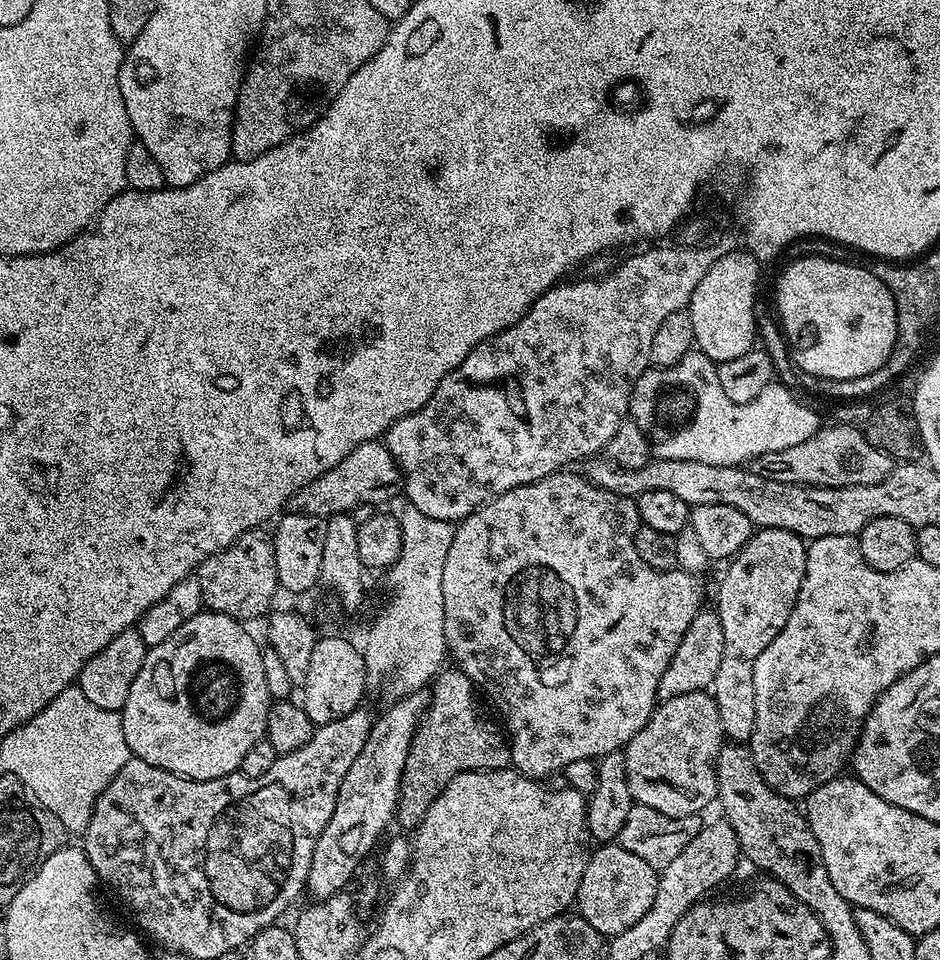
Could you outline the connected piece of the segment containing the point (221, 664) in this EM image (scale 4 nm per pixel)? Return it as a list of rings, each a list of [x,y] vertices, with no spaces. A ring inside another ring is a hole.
[[[200,611],[197,616],[190,618],[166,642],[148,649],[146,658],[142,662],[142,670],[138,670],[138,678],[134,678],[134,686],[130,686],[130,694],[126,694],[126,706],[120,709],[122,734],[126,734],[126,746],[135,759],[150,762],[150,766],[158,766],[167,772],[185,776],[187,780],[213,780],[230,775],[239,769],[242,758],[246,758],[246,750],[254,746],[264,735],[264,727],[268,721],[270,697],[266,690],[266,670],[262,670],[264,653],[261,645],[256,645],[256,640],[247,632],[245,625],[239,620],[230,618],[221,612]]]

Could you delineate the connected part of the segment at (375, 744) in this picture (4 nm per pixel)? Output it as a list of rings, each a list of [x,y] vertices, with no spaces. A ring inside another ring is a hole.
[[[427,691],[409,692],[400,700],[389,703],[388,709],[372,722],[366,738],[366,746],[354,766],[346,770],[346,778],[338,790],[338,802],[330,822],[324,824],[322,834],[314,846],[314,858],[310,860],[306,892],[309,897],[325,900],[327,896],[339,896],[352,880],[352,874],[360,859],[371,850],[376,839],[393,823],[396,804],[400,801],[402,770],[406,766],[406,754],[412,745],[416,725],[428,709],[430,696]]]

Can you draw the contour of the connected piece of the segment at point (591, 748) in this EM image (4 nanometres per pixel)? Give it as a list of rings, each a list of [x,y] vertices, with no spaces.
[[[561,470],[514,490],[506,490],[506,494],[495,496],[489,504],[483,504],[477,512],[471,512],[455,525],[453,542],[446,553],[446,566],[442,566],[446,652],[460,663],[457,664],[459,671],[465,672],[477,689],[496,703],[512,749],[511,767],[523,776],[544,778],[540,776],[548,776],[567,764],[576,764],[579,760],[595,761],[601,756],[619,753],[646,726],[657,708],[658,682],[662,682],[662,674],[666,666],[670,666],[670,658],[674,658],[682,634],[686,634],[690,622],[694,622],[694,614],[702,611],[703,604],[700,603],[704,600],[704,588],[700,585],[699,575],[685,572],[679,566],[669,572],[646,566],[638,550],[634,550],[634,534],[640,526],[640,515],[633,497],[619,496],[599,488],[576,470]]]

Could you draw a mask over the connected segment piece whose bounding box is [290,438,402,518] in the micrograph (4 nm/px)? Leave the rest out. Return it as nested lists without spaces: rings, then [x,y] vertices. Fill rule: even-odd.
[[[377,438],[370,442],[362,442],[338,466],[326,470],[314,482],[302,486],[292,496],[290,501],[291,511],[298,514],[310,514],[311,516],[337,516],[343,512],[352,514],[358,506],[370,504],[373,506],[384,506],[402,484],[402,473],[400,465],[390,454],[390,450],[384,445],[383,439]]]

